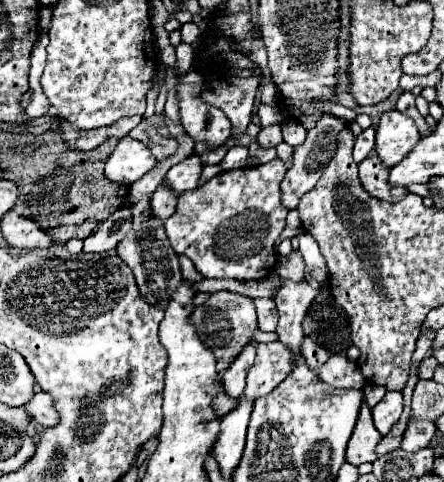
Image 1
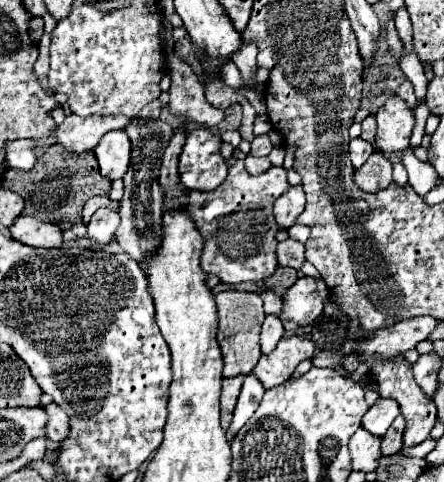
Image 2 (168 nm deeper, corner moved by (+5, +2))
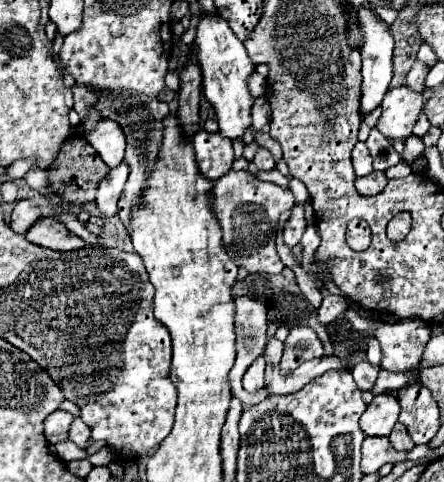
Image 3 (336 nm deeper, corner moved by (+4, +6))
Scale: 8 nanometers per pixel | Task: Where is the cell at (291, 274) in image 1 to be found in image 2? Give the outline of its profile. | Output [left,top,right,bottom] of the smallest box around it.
[211,268,297,296]

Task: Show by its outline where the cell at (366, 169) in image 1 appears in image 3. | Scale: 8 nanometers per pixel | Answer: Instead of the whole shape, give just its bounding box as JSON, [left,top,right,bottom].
[356,170,388,196]

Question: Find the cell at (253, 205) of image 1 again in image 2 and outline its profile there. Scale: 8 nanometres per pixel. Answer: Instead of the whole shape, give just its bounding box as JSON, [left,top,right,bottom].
[187,160,289,284]

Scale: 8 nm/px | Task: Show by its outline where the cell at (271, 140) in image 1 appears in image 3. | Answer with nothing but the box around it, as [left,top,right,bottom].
[252,146,274,170]

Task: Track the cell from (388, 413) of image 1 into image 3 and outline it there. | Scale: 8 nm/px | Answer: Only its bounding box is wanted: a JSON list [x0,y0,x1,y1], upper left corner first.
[360,394,400,436]

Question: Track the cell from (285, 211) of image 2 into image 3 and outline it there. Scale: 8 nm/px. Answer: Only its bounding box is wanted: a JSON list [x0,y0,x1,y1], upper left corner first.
[282,204,306,246]

